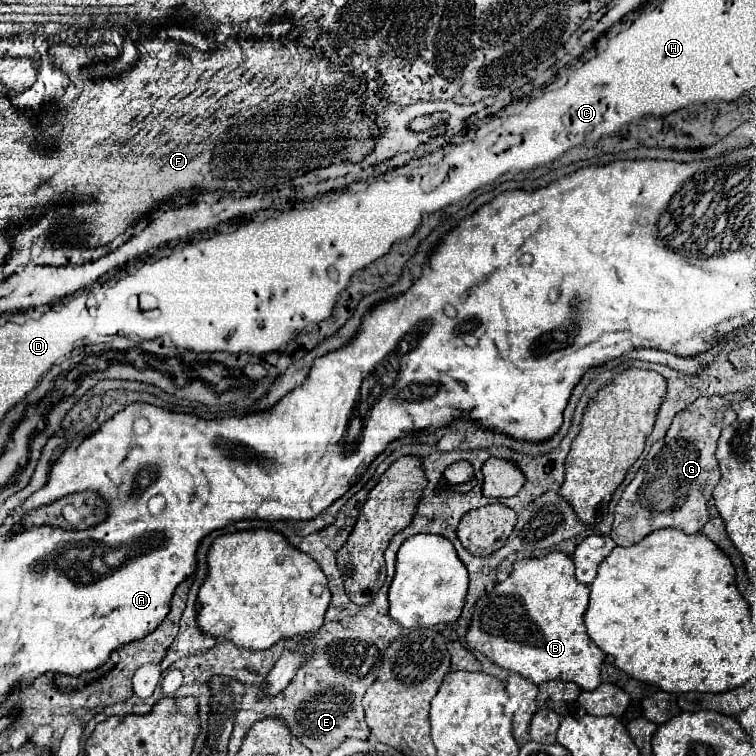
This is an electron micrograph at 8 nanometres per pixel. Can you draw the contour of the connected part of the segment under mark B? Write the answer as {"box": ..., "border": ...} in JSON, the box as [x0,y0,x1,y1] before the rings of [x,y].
{"box":[466,551,604,689],"border":[[[552,551],[540,559],[520,559],[514,563],[514,571],[506,581],[496,583],[490,591],[484,591],[472,613],[472,623],[466,633],[466,641],[472,649],[486,655],[492,663],[500,665],[502,669],[514,671],[536,685],[562,679],[574,681],[582,689],[596,689],[600,681],[600,669],[604,663],[604,653],[592,643],[584,627],[584,613],[588,605],[590,589],[576,581],[574,577],[574,563],[568,555],[560,551]]]}

